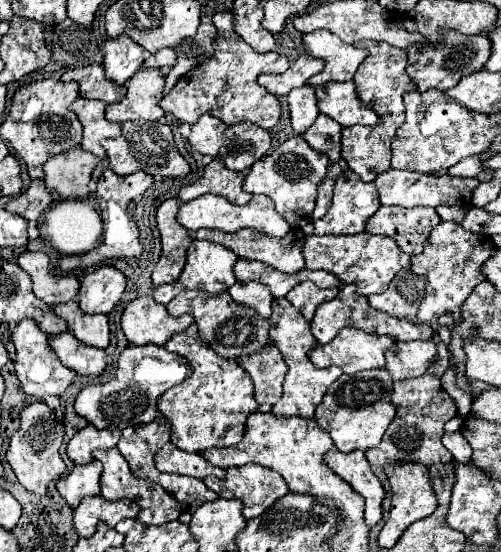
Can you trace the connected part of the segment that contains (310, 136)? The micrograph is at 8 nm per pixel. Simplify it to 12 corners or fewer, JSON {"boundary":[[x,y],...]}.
{"boundary":[[319,114],[303,132],[311,148],[341,160],[341,130],[333,118]]}

